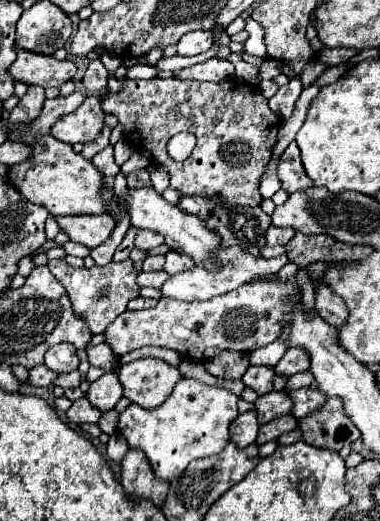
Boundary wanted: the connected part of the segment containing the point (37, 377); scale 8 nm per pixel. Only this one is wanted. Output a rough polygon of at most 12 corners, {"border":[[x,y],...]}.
{"border":[[45,365],[29,369],[27,383],[49,387],[57,373]]}

